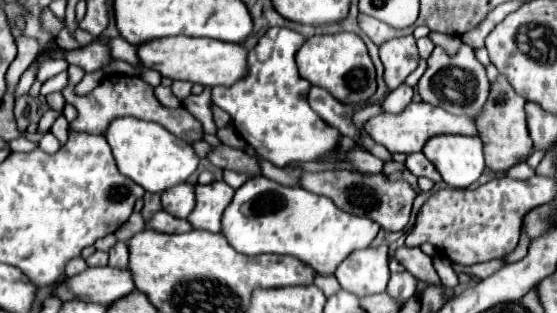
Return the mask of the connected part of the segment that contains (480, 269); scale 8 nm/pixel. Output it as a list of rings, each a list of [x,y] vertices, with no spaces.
[[[490,260],[490,262],[472,264],[472,266],[460,266],[460,264],[454,264],[454,270],[456,270],[456,272],[470,272],[470,274],[476,274],[478,278],[488,278],[490,274],[494,274],[494,272],[500,270],[502,266],[504,266],[502,260]]]

